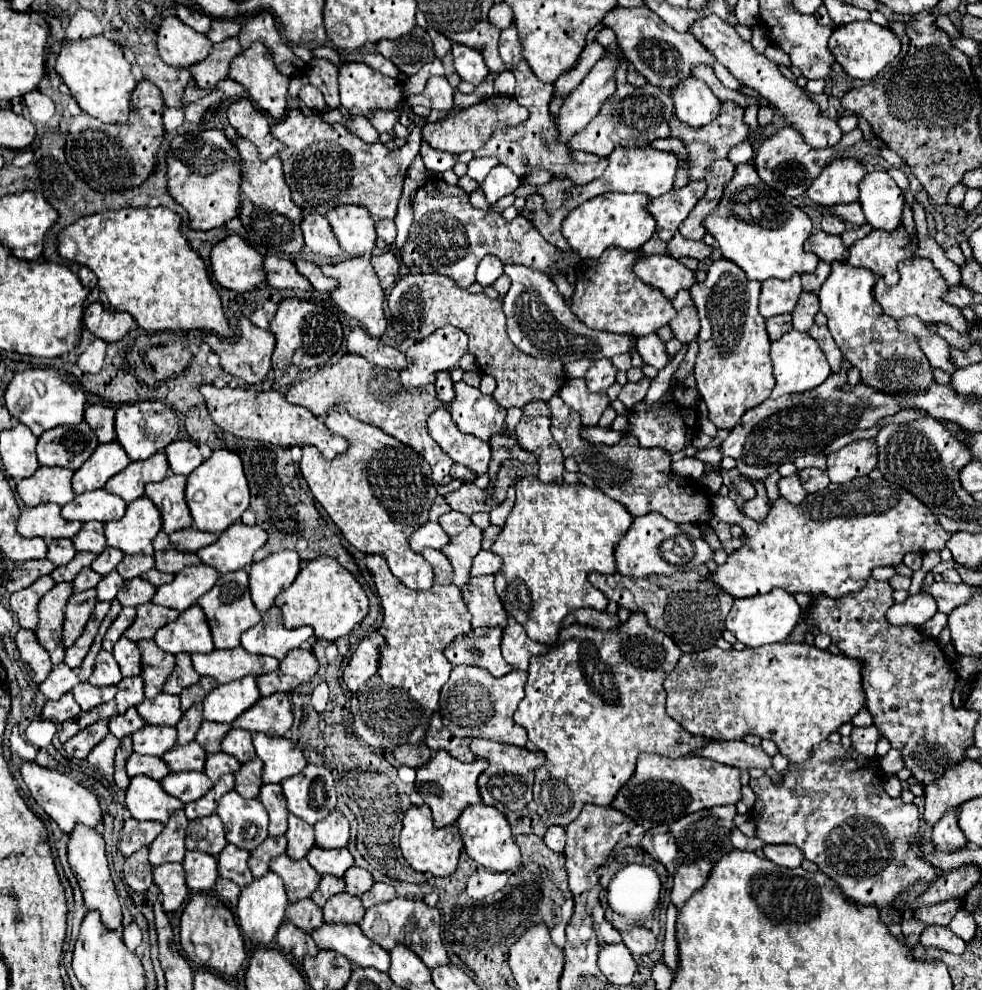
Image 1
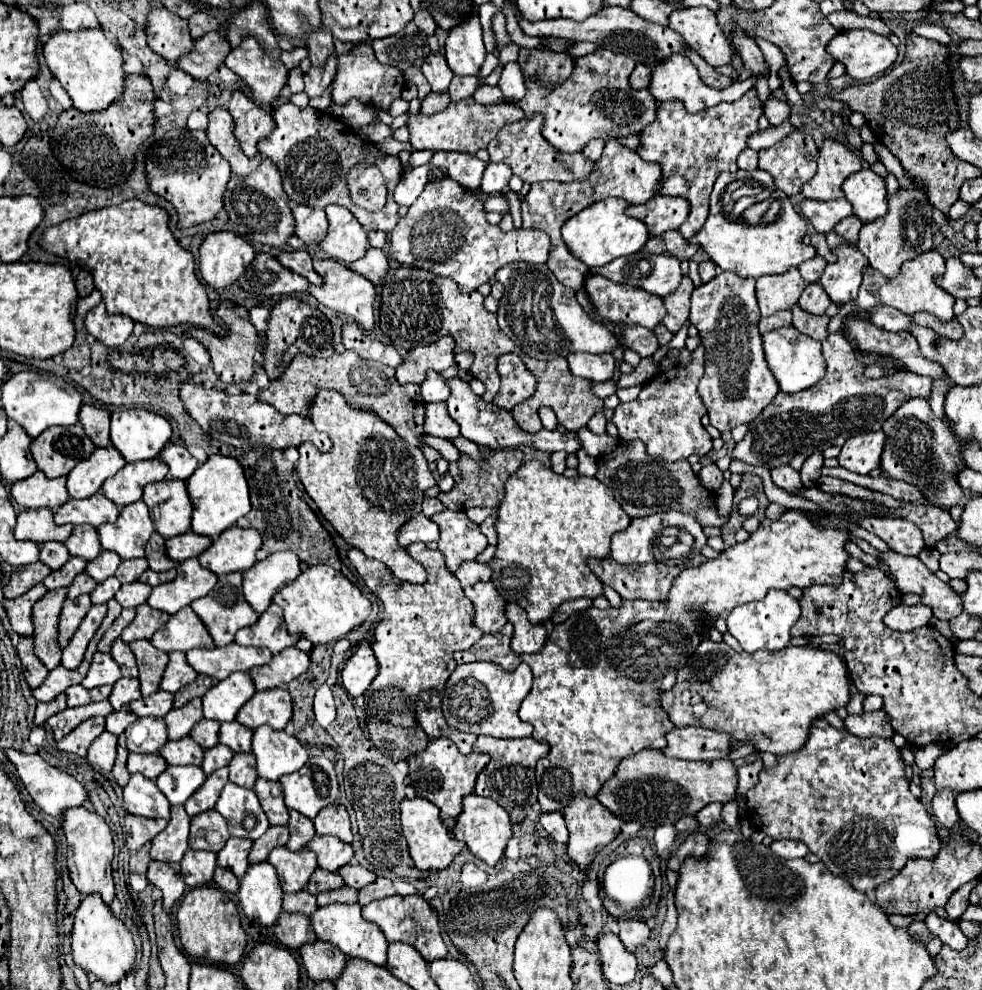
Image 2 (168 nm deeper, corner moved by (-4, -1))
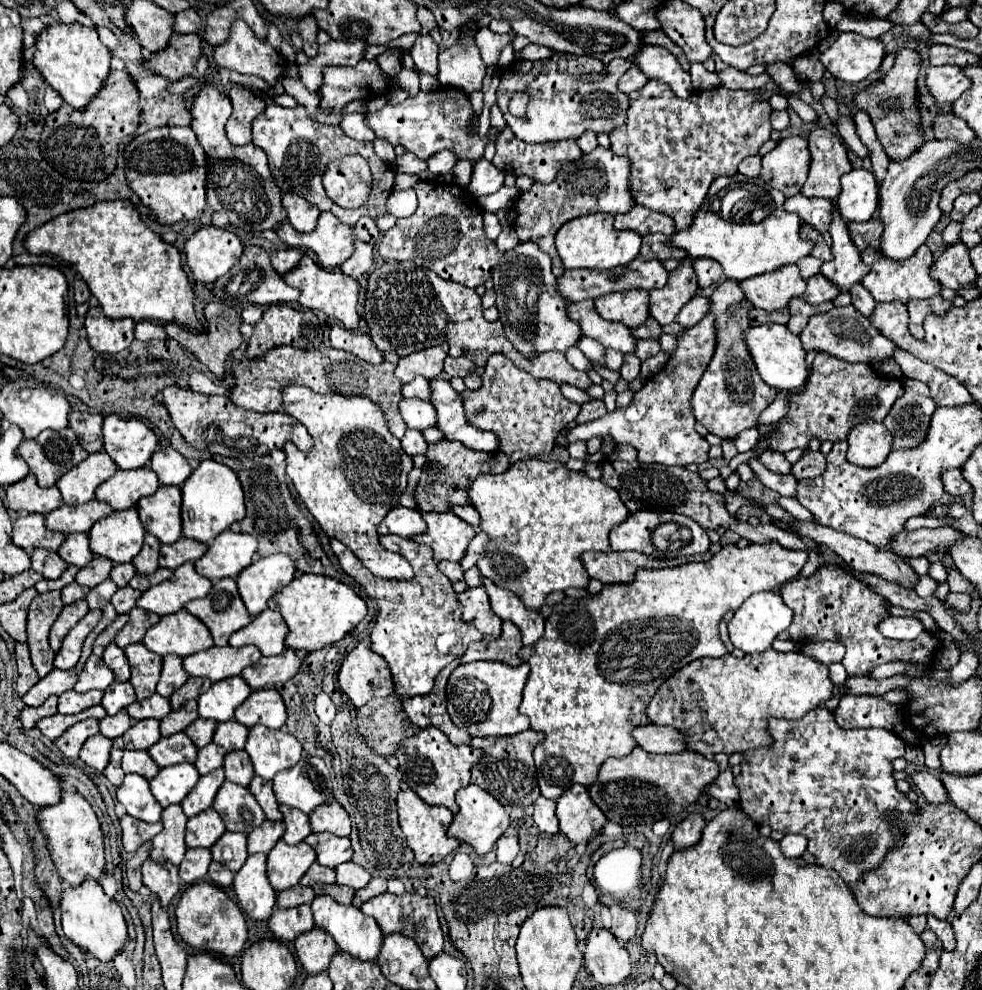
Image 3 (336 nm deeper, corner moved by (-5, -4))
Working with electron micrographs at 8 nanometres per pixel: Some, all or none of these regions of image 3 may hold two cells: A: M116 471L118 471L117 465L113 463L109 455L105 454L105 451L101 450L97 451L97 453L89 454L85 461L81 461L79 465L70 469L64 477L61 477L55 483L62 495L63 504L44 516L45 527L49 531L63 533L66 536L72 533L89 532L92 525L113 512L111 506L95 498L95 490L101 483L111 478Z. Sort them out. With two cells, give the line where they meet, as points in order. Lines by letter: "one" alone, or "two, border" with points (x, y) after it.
A: two, border (94, 498), (80, 504), (63, 504)

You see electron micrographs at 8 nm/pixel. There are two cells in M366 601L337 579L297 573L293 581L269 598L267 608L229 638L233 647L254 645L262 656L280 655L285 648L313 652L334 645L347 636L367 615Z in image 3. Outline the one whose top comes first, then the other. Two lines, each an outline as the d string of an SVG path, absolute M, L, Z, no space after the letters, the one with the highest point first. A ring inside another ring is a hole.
M297 573L293 581L269 598L268 609L278 611L288 627L285 648L313 652L334 645L347 636L367 615L366 601L337 579Z
M266 608L246 627L235 631L228 644L236 648L254 645L262 656L272 657L284 651L287 634L288 627L278 611Z

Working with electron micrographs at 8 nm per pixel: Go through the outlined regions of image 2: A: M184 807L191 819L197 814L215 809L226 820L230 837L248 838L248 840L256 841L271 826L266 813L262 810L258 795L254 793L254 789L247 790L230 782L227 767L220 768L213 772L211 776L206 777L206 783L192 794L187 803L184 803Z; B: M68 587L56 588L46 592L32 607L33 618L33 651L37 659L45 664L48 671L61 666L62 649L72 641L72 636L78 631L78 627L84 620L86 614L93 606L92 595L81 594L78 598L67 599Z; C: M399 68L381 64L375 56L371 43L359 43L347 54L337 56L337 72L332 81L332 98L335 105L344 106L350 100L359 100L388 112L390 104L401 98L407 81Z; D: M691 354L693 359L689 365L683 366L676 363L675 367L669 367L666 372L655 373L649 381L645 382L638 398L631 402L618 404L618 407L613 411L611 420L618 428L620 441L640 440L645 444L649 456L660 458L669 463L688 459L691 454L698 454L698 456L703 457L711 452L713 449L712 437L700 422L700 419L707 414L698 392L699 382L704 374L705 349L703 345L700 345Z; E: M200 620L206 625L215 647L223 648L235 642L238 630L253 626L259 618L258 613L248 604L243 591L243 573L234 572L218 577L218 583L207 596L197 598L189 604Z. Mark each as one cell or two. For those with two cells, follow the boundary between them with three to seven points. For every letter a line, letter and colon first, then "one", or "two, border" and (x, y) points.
A: two, border (229, 781), (221, 789), (214, 805), (215, 808)
B: two, border (67, 599), (61, 607), (57, 627), (57, 643), (62, 648)
C: one
D: one
E: one

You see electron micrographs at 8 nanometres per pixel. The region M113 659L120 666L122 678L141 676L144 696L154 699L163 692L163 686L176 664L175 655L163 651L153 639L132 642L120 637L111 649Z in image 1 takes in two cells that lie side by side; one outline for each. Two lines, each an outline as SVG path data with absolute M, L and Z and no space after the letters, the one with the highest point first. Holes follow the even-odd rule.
M122 636L113 644L111 653L120 666L122 678L141 676L141 655L136 642Z
M141 639L136 645L141 655L141 678L144 681L144 696L154 699L163 692L163 686L176 664L175 655L163 651L153 639Z

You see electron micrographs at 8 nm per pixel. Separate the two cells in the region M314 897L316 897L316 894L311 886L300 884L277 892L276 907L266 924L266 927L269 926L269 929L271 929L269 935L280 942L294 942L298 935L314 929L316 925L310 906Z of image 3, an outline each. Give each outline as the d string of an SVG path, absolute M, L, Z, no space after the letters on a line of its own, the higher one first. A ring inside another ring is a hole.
M297 884L294 887L285 888L285 890L277 892L276 906L287 909L310 904L313 902L314 897L316 897L316 894L311 886Z
M310 904L283 909L275 907L266 927L271 929L271 937L280 942L294 942L298 935L315 928L315 920Z

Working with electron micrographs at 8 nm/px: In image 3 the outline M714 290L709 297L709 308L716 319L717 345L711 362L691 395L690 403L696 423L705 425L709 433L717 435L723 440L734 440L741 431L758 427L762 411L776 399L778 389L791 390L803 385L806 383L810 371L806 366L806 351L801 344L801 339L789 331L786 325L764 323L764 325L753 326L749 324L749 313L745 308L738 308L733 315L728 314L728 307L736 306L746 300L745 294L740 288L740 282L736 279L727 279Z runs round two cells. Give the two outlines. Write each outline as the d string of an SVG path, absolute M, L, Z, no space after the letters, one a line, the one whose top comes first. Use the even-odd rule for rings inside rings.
M727 279L714 290L709 297L709 308L716 319L717 345L711 362L691 395L690 403L696 423L705 425L709 433L723 440L734 440L741 431L758 427L762 411L776 399L778 389L761 379L753 364L752 355L749 355L745 345L744 332L749 327L748 310L738 308L733 315L727 312L728 307L746 300L740 282L736 279Z
M764 323L764 325L753 326L749 324L744 332L744 341L759 376L769 386L780 390L791 390L806 383L810 373L806 366L806 351L799 336L789 331L786 325Z

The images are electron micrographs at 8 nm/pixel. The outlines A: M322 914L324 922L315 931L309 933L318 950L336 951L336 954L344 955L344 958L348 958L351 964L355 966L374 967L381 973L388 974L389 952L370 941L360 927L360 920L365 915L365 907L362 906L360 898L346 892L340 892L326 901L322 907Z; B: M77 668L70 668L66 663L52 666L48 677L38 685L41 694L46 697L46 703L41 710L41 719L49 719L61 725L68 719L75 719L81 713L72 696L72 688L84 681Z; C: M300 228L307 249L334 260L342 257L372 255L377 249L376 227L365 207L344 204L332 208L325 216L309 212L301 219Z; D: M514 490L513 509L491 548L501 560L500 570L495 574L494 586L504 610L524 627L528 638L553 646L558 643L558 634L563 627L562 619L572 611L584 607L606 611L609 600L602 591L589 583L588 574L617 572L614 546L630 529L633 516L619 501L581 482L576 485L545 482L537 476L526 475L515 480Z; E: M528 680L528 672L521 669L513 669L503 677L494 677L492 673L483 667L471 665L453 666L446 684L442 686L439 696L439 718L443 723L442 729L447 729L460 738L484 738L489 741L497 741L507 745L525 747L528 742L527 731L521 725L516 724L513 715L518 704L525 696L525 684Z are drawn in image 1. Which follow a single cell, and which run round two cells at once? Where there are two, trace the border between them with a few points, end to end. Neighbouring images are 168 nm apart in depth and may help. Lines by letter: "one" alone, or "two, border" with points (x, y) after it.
A: two, border (324, 922), (352, 922), (359, 924)
B: two, border (70, 692), (66, 692), (55, 700), (46, 700)
C: two, border (325, 216), (335, 236), (344, 256)
D: one
E: one

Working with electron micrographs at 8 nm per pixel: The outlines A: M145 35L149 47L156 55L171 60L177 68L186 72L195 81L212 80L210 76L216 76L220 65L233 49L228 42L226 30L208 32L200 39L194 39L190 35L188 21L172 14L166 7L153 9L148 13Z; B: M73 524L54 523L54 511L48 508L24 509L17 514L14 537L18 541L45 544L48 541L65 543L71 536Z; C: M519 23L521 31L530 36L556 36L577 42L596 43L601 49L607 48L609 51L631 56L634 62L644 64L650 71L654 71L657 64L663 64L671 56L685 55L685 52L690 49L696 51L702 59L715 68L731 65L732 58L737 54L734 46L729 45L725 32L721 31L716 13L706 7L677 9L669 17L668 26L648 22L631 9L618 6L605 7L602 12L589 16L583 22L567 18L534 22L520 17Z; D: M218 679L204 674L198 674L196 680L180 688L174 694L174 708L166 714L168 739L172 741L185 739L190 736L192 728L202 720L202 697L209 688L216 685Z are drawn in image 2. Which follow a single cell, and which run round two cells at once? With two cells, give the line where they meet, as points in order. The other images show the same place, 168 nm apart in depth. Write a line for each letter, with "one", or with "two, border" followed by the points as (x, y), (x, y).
A: two, border (195, 39), (191, 50), (182, 55), (175, 63)
B: one
C: two, border (667, 26), (675, 30), (690, 48)
D: two, border (201, 698), (198, 696), (193, 697), (184, 705), (174, 708)

